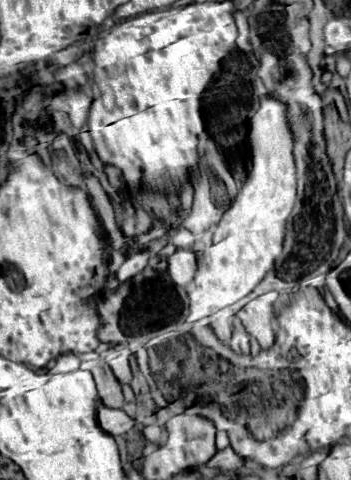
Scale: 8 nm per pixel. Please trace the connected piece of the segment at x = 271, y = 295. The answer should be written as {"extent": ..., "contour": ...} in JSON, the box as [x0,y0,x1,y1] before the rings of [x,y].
{"extent":[237,292,277,350],"contour":[[[267,292],[255,300],[251,300],[247,306],[243,306],[237,316],[241,318],[247,332],[257,338],[259,346],[263,350],[271,348],[275,344],[275,330],[273,330],[273,302],[277,300],[277,292]]]}

